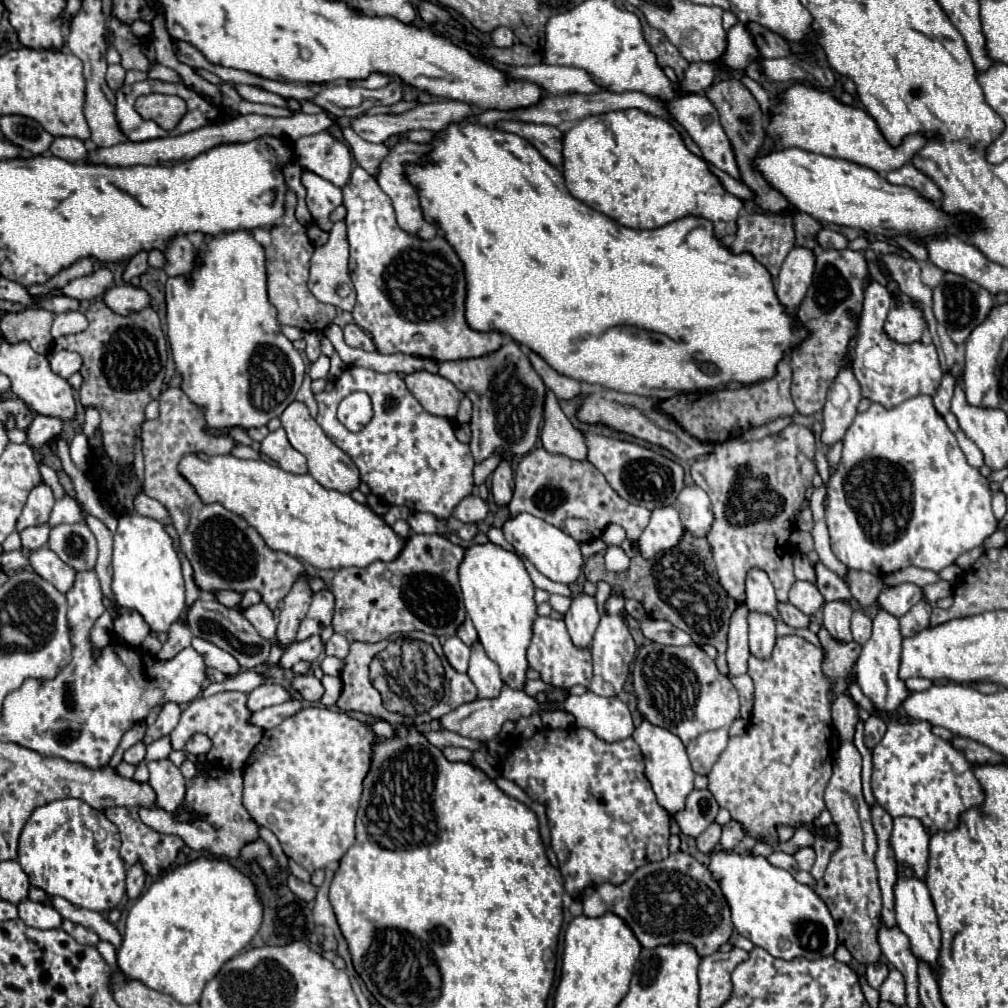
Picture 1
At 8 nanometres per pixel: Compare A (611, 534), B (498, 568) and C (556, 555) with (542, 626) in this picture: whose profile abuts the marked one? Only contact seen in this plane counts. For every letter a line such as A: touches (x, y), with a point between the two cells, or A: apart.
A: apart
B: touches (529, 643)
C: apart

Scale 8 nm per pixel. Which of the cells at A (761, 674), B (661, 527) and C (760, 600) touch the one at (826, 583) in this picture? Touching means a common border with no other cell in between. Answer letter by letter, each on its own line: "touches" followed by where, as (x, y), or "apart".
A: apart
B: apart
C: apart

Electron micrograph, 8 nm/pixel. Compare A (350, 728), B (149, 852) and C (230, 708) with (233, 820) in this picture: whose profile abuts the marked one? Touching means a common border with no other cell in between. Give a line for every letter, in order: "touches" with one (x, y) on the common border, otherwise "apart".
A: touches (242, 802)
B: touches (158, 831)
C: touches (224, 768)

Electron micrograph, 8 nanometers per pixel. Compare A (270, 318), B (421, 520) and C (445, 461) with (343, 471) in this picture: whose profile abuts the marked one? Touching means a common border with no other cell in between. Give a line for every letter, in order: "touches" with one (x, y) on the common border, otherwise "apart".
A: touches (286, 407)
B: apart
C: touches (339, 448)

